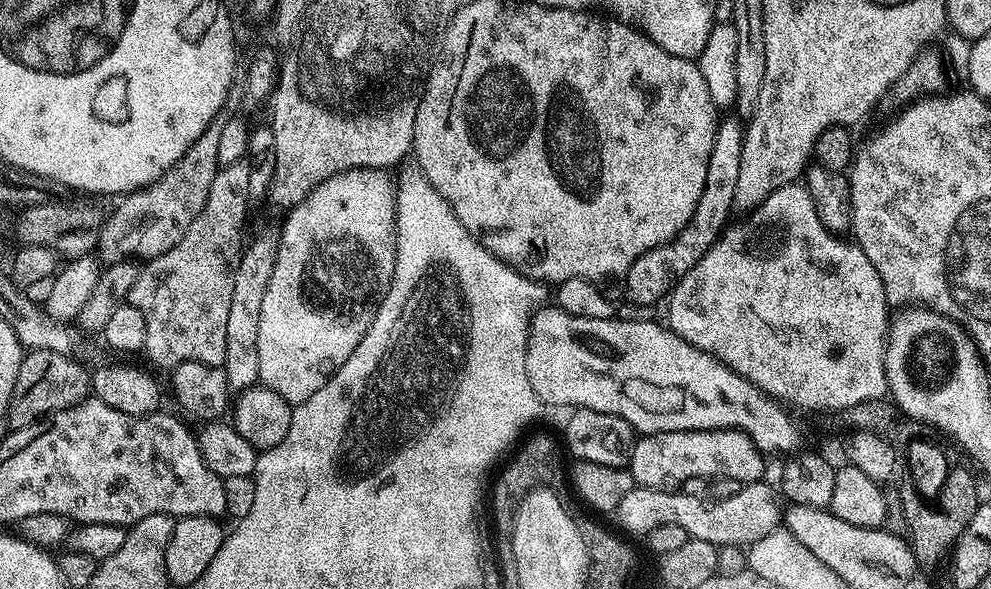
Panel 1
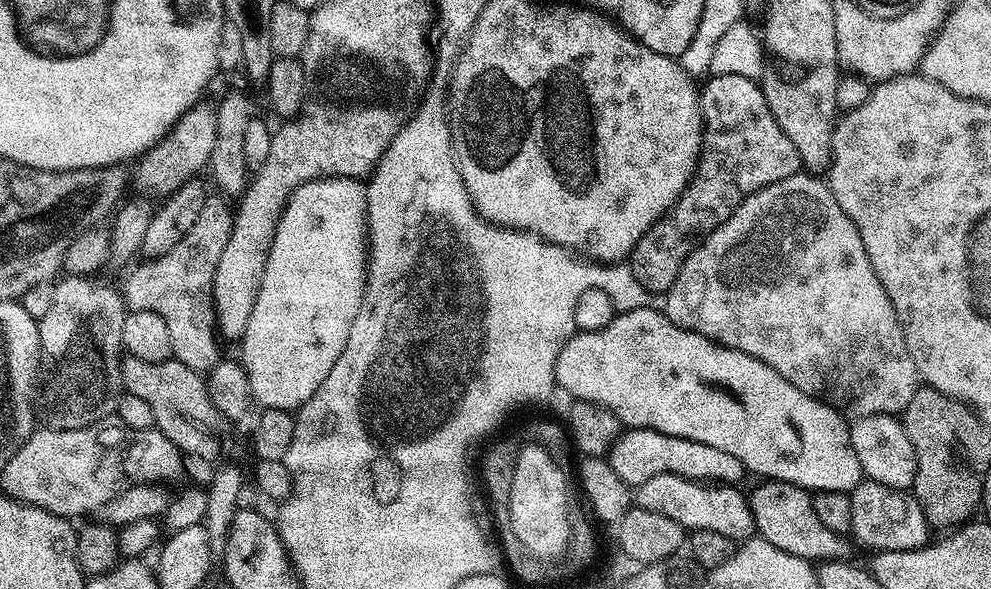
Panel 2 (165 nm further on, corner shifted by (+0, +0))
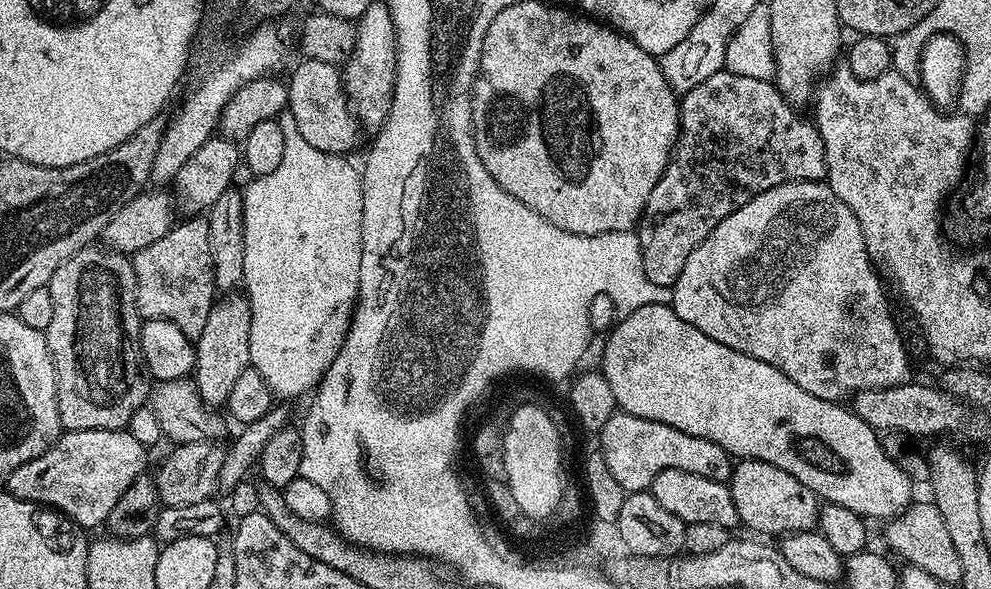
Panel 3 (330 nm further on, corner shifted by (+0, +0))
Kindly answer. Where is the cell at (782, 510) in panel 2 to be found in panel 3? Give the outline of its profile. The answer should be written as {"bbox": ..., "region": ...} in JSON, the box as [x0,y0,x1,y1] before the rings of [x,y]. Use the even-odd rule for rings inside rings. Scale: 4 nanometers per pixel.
{"bbox":[730,460,818,538],"region":[[[740,460],[733,467],[730,487],[734,506],[738,506],[740,524],[753,528],[756,531],[753,533],[783,538],[794,532],[811,532],[816,528],[818,497],[802,486],[794,474],[786,474],[786,470],[770,466],[770,462]]]}

